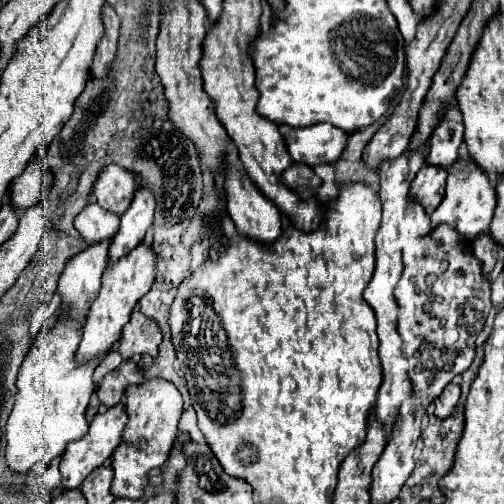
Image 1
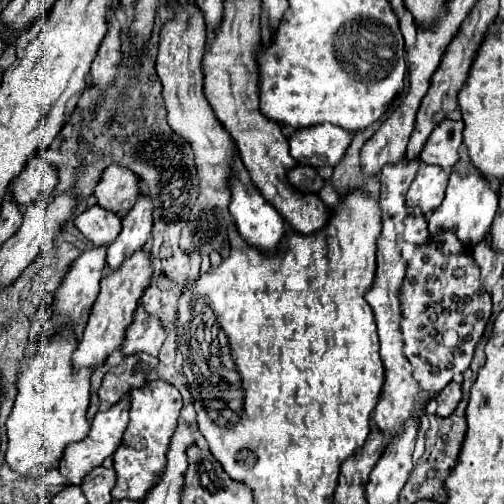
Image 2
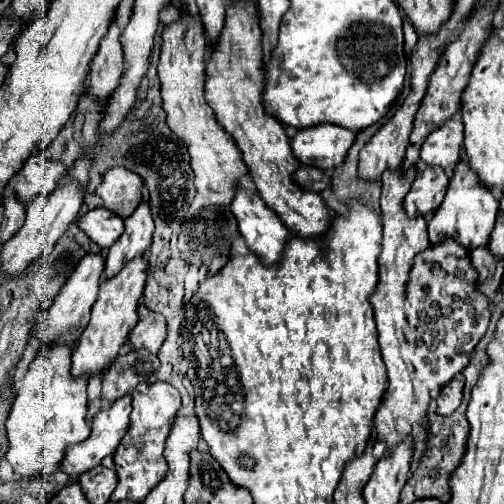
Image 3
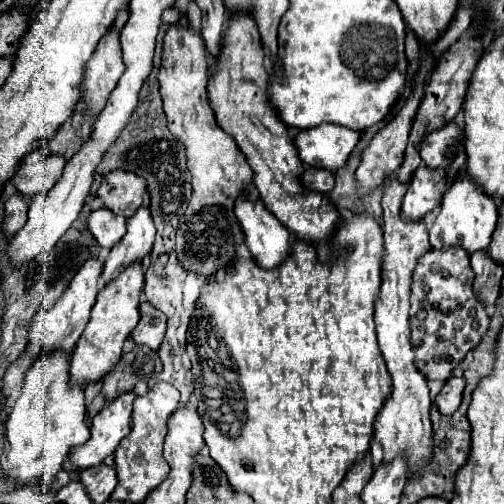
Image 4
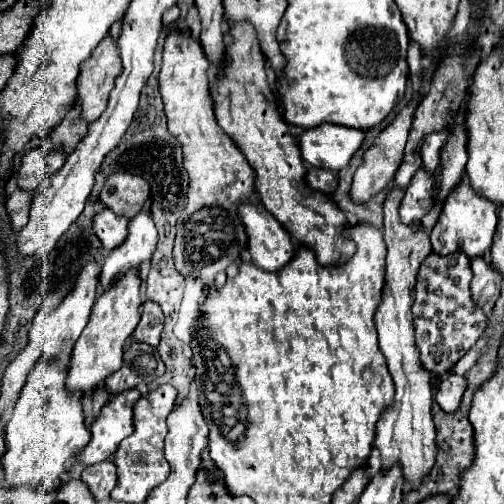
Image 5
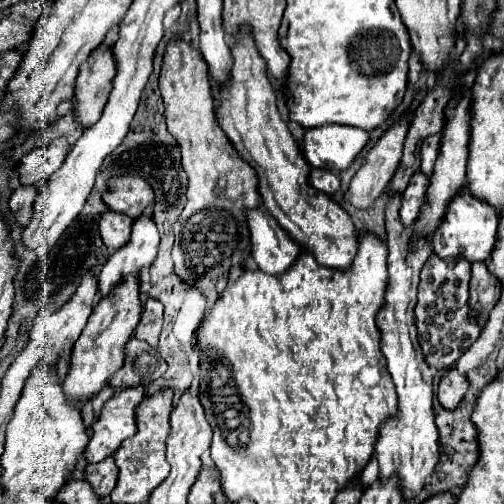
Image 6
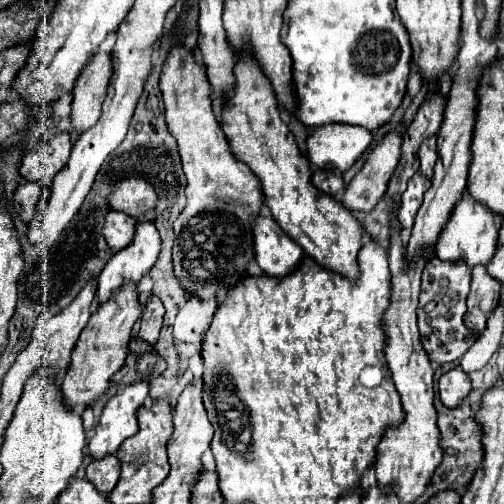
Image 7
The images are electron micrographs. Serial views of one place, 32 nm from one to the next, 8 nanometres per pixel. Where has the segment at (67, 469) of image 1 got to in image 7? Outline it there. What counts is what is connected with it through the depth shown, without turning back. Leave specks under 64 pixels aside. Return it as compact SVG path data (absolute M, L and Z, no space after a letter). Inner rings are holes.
M136 382L126 386L120 394L112 396L96 426L96 436L88 442L88 452L92 460L104 458L106 454L116 454L120 444L138 432L136 412L148 396L148 384Z

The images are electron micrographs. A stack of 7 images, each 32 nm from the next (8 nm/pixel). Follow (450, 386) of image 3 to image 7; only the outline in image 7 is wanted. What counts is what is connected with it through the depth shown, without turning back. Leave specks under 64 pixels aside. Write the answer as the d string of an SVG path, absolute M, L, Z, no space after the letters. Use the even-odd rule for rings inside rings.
M458 366L446 372L438 382L440 400L446 408L456 408L466 398L468 390L470 390L470 378Z

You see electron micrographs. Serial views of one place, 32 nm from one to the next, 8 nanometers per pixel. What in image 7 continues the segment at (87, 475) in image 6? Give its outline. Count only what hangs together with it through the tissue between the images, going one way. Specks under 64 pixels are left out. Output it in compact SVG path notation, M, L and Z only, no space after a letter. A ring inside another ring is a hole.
M108 454L102 460L96 460L96 462L88 464L88 468L86 468L86 478L102 494L108 494L108 492L114 490L114 486L118 482L118 476L120 476L120 462L114 454Z

